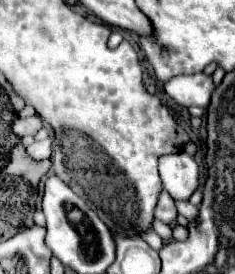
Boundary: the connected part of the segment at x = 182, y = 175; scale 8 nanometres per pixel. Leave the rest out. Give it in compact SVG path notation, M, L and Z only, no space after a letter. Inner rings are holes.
M186 151L160 157L158 169L172 199L188 199L198 189L198 165Z

